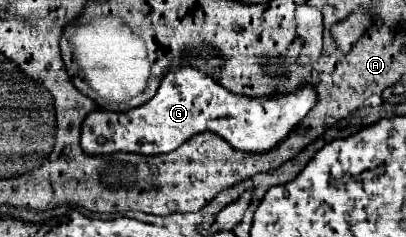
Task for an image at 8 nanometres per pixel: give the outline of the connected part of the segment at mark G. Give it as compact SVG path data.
M182 66L170 70L154 98L140 108L132 108L128 112L92 110L82 122L80 146L86 154L110 154L120 150L154 156L176 150L194 134L214 132L226 138L226 142L236 150L266 152L278 146L314 104L316 90L312 86L302 86L294 94L274 98L246 98L228 92L198 68Z

